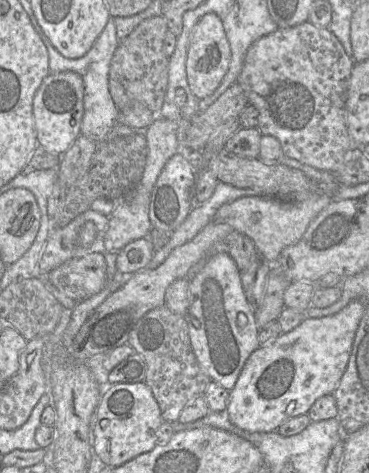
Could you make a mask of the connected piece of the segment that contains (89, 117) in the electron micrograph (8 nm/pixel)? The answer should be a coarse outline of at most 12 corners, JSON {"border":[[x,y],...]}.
{"border":[[35,18],[50,73],[73,71],[84,84],[81,134],[107,139],[120,122],[108,80],[119,45],[110,19],[84,56],[62,56]]}

